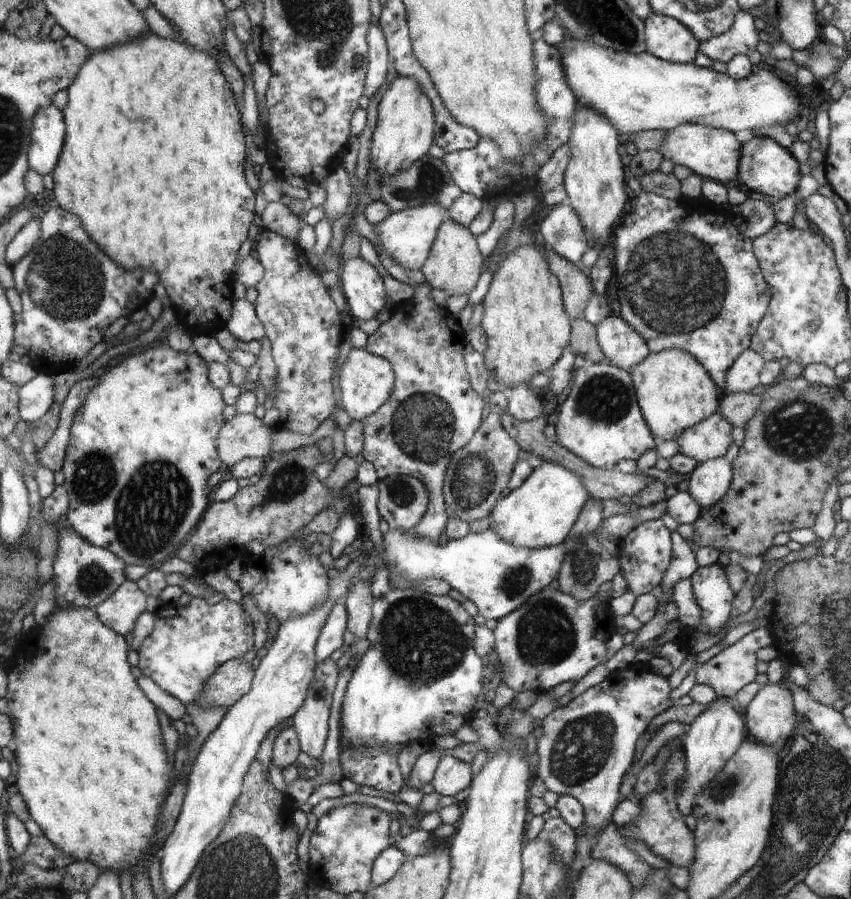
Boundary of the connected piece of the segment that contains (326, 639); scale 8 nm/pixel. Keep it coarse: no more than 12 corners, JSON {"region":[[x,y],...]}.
{"region":[[336,602],[316,644],[316,667],[348,639],[348,611]]}

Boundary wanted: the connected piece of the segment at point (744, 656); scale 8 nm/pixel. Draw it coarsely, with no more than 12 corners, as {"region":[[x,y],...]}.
{"region":[[759,628],[694,670],[731,699],[758,676],[756,652],[773,644]]}

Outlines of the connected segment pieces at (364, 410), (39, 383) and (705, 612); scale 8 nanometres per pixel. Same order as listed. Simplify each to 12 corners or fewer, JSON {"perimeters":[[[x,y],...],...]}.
{"perimeters":[[[353,347],[338,372],[340,405],[352,421],[391,399],[395,370]],[[52,370],[21,387],[21,414],[29,424],[54,406]],[[719,563],[689,579],[700,608],[698,631],[718,634],[734,591]]]}

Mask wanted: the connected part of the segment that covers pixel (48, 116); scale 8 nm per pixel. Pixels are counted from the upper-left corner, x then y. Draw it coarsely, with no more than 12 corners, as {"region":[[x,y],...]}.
{"region":[[42,108],[34,120],[31,170],[52,175],[64,154],[64,112]]}

